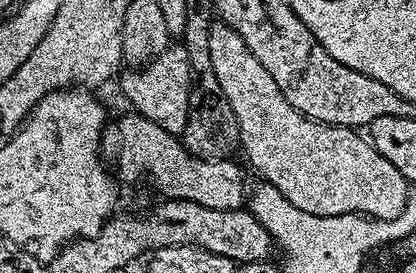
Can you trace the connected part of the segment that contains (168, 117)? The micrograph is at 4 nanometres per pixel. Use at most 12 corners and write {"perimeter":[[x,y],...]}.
{"perimeter":[[183,43],[121,71],[133,113],[183,133],[194,83]]}

